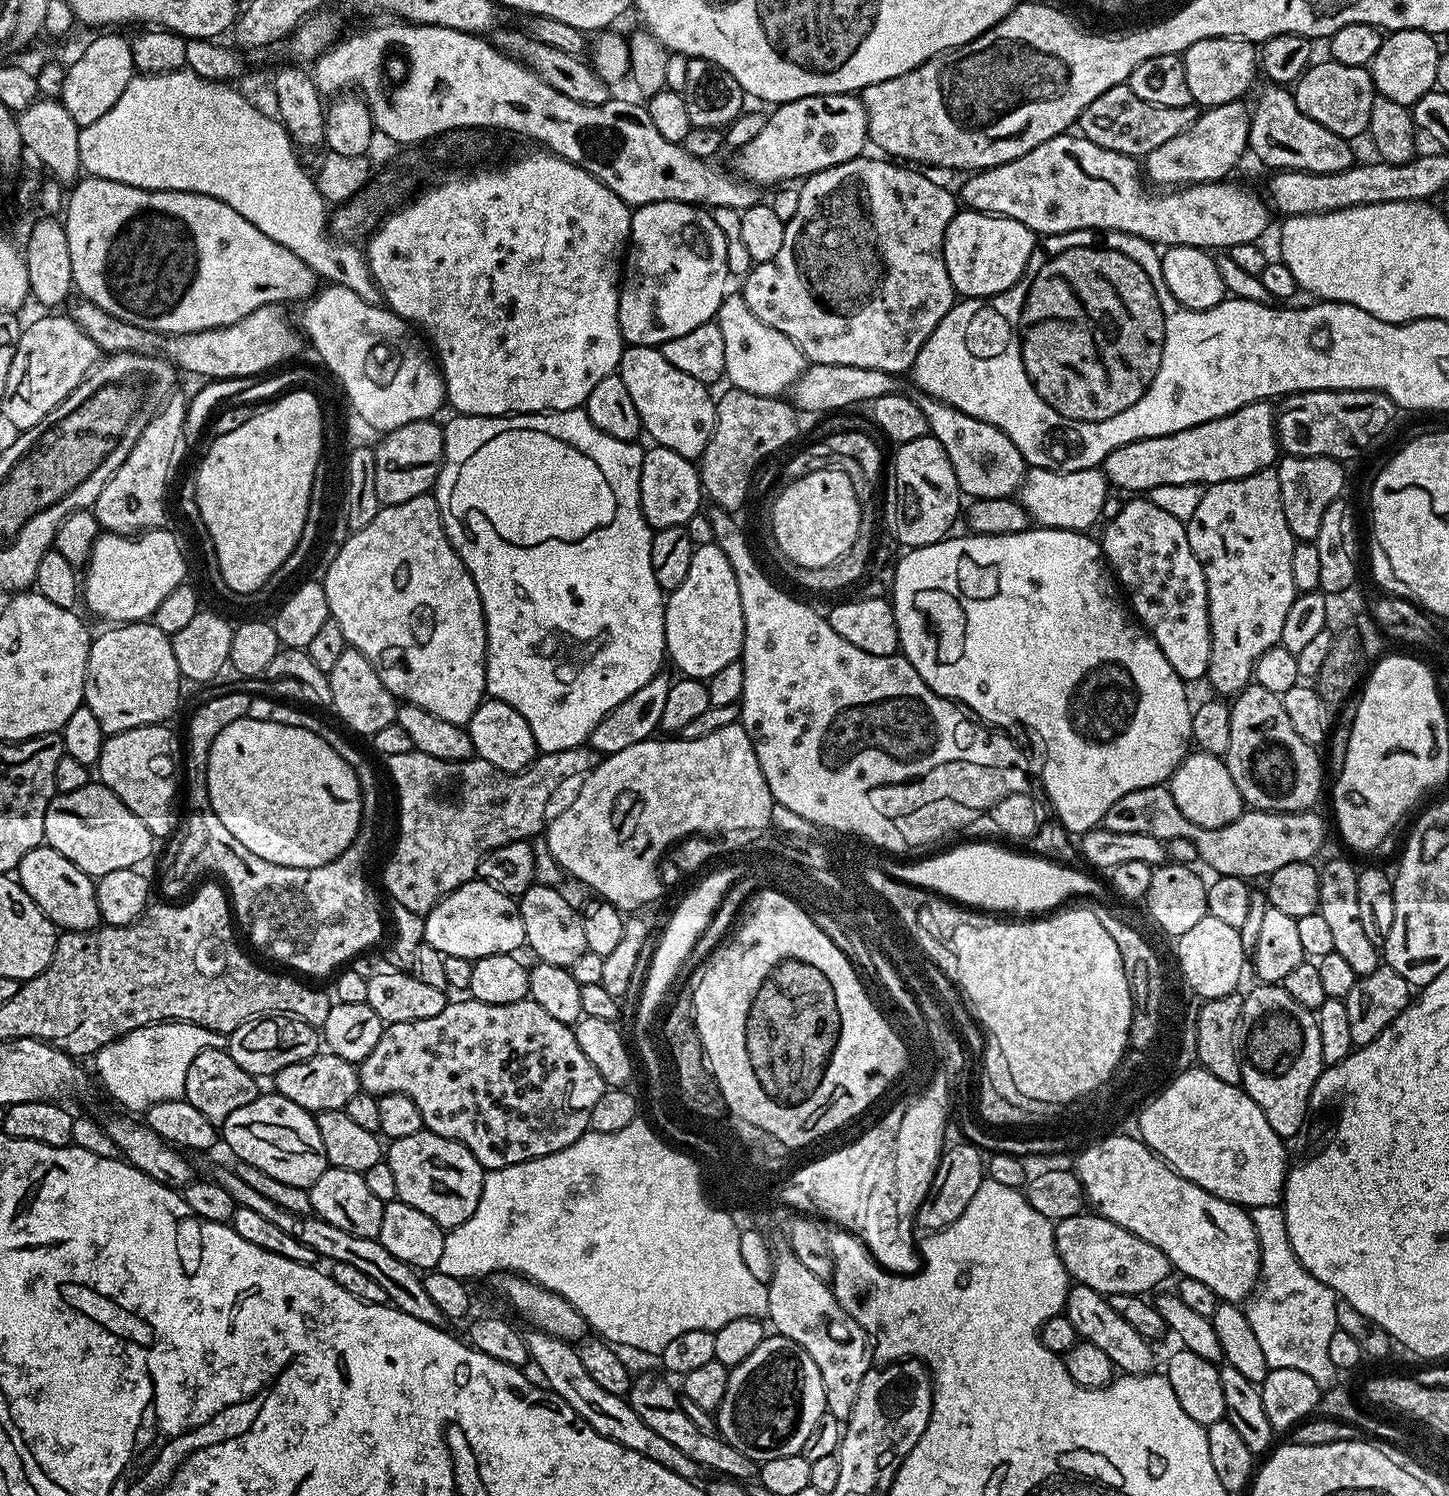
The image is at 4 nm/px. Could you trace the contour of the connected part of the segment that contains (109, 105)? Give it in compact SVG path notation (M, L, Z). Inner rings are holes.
M104 34L95 39L92 38L86 50L75 60L77 61L72 66L70 64L65 71L60 101L64 109L67 110L67 113L74 119L75 124L84 127L92 125L98 118L113 108L114 102L122 96L122 91L126 90L126 86L129 85L132 77L135 76L136 69L134 67L129 39L127 37L124 39L116 34Z

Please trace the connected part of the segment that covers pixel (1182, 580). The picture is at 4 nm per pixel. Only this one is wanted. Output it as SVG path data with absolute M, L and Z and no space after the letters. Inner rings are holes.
M1128 498L1113 514L1098 543L1119 587L1126 593L1131 611L1154 638L1166 662L1181 680L1203 681L1208 675L1212 645L1208 591L1202 566L1194 550L1190 550L1185 521L1166 514L1150 498Z

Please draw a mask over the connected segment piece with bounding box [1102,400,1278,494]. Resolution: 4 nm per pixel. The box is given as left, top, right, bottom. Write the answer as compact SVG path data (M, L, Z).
M1259 400L1234 410L1234 414L1178 430L1174 434L1130 442L1106 457L1102 471L1113 489L1125 488L1128 494L1148 494L1152 489L1167 484L1207 486L1223 480L1246 478L1277 463L1277 409L1272 407L1269 401Z

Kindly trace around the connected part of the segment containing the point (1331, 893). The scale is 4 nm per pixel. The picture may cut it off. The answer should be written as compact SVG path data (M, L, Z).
M1328 860L1319 869L1318 882L1318 911L1323 920L1330 926L1334 941L1334 952L1342 954L1350 966L1354 966L1357 978L1370 974L1374 969L1381 967L1382 952L1377 944L1370 942L1362 926L1360 907L1358 906L1358 878L1360 872L1348 860Z

